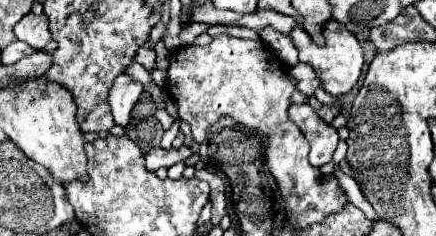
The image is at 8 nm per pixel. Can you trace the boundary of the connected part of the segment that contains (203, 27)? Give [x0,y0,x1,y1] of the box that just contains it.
[179,23,209,45]

